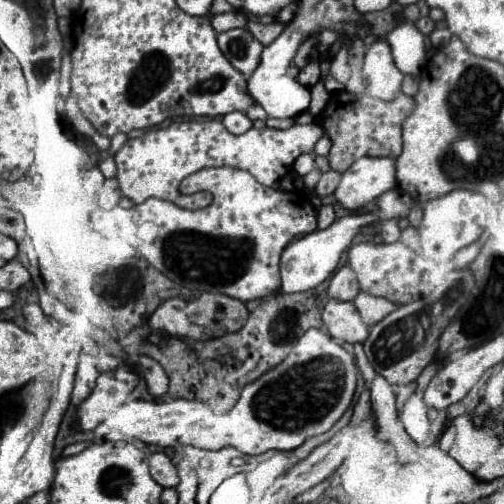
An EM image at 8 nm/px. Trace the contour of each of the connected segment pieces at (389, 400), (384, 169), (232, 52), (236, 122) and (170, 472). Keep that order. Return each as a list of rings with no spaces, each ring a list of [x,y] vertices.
[[[360,343],[354,345],[354,355],[356,355],[356,363],[358,363],[358,367],[360,367],[360,371],[362,371],[364,379],[366,379],[366,385],[372,391],[372,413],[376,417],[378,437],[382,441],[388,441],[388,443],[394,445],[394,449],[398,453],[398,459],[402,463],[416,459],[414,455],[416,455],[418,447],[408,437],[408,433],[404,431],[404,427],[398,421],[392,385],[372,369],[372,365],[368,363]]]
[[[362,157],[350,169],[342,175],[342,181],[338,189],[334,191],[336,201],[348,209],[348,211],[360,211],[366,205],[374,203],[384,191],[392,191],[396,187],[396,169],[394,169],[394,159],[388,157]]]
[[[230,29],[218,35],[218,47],[224,57],[248,79],[260,63],[262,45],[248,29]]]
[[[232,111],[232,113],[224,115],[224,117],[222,117],[222,123],[224,123],[224,127],[226,127],[230,133],[236,133],[236,135],[246,133],[246,131],[254,125],[252,119],[248,119],[248,115],[244,115],[244,113],[240,113],[240,111]]]
[[[164,453],[150,455],[150,475],[162,487],[176,487],[178,485],[178,471]]]

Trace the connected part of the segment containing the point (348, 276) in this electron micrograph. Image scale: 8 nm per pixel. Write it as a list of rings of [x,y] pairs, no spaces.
[[[344,265],[342,269],[338,269],[334,273],[334,277],[330,279],[330,287],[328,287],[328,295],[332,299],[338,299],[338,301],[352,301],[356,295],[360,293],[360,287],[358,287],[358,279],[356,279],[356,273]]]

